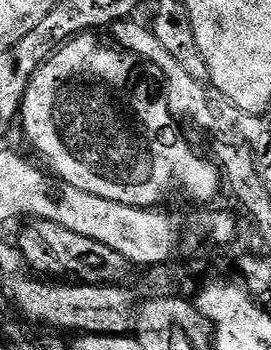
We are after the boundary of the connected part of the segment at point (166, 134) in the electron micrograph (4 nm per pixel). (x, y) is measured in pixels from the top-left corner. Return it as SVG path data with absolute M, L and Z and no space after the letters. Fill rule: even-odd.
M91 32L81 33L80 36L73 37L72 40L60 46L47 61L43 61L38 67L38 71L30 79L30 87L26 87L24 102L20 105L18 121L21 126L24 124L25 135L28 136L29 143L36 148L37 155L35 154L35 156L60 180L70 183L70 187L78 187L78 191L90 191L90 195L98 195L102 199L110 199L114 203L126 203L130 207L150 209L163 206L163 201L175 189L180 193L185 193L192 201L214 200L220 193L220 185L222 189L222 174L219 166L209 158L207 161L206 158L199 157L192 150L191 143L176 130L178 121L168 110L167 99L162 88L164 79L160 69L154 63L144 61L130 52L121 51L116 47L107 49L96 37L99 36L93 35Z

